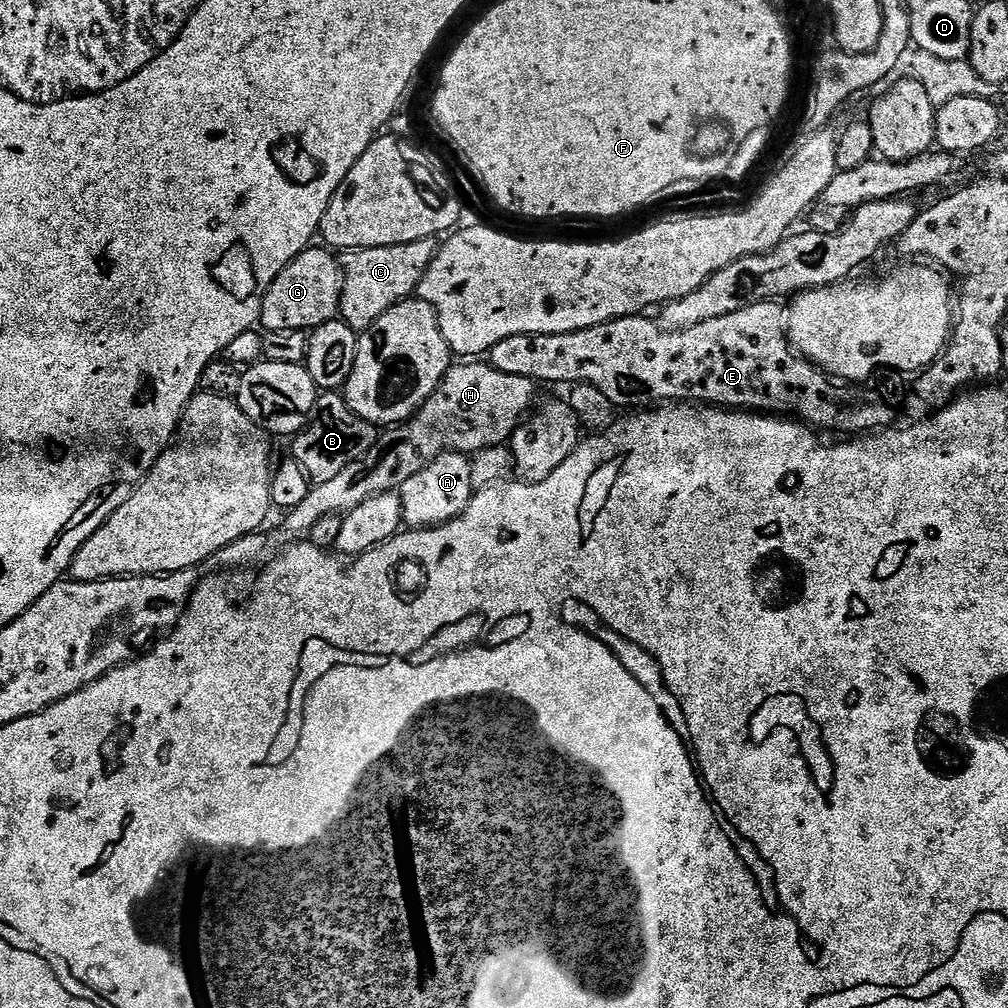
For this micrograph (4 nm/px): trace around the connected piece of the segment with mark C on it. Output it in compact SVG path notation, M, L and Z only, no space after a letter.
M435 239L415 240L398 246L378 246L377 248L357 248L348 250L339 257L340 271L344 273L342 294L340 295L340 315L357 334L374 326L386 310L409 299L420 285L422 274L436 256L438 244Z

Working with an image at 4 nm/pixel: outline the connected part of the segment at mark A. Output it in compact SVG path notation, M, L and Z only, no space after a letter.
M444 452L406 481L399 493L404 522L409 529L436 528L439 524L450 522L464 513L474 495L472 461L462 452Z

